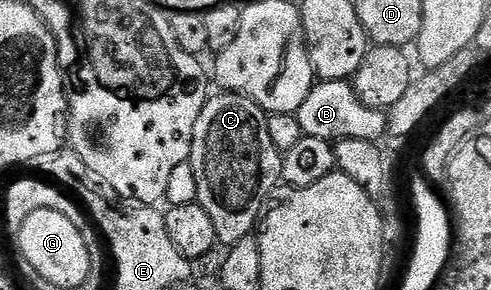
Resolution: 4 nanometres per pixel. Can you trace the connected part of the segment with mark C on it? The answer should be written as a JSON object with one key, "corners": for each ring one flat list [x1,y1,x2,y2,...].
{"corners":[[237,92,207,99,192,138,188,163,196,170,197,203,212,218,218,244,231,246,255,231,262,212,266,186,266,152,272,148,267,117,256,102]]}

